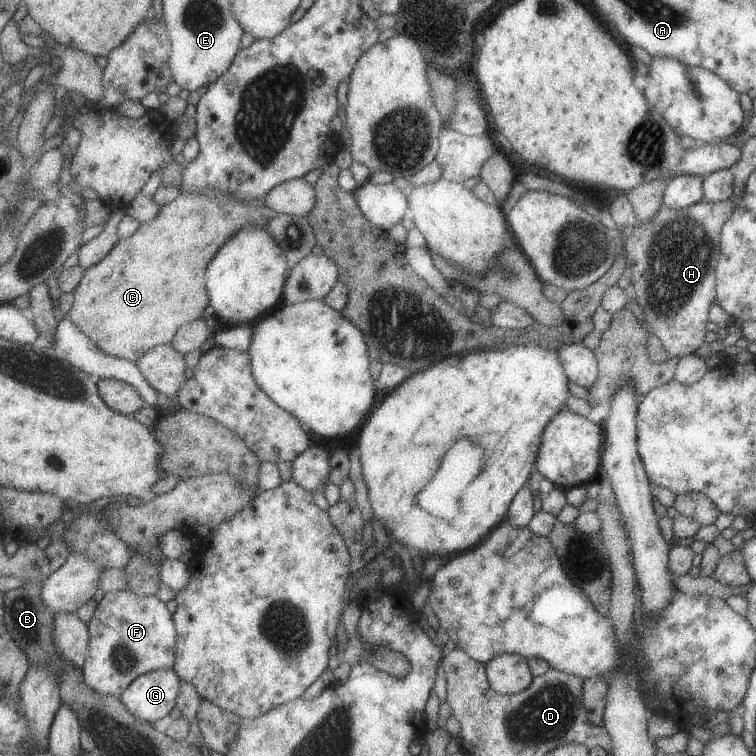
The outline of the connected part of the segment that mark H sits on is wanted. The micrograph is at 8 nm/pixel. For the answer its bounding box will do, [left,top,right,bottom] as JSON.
[618,195,742,357]

